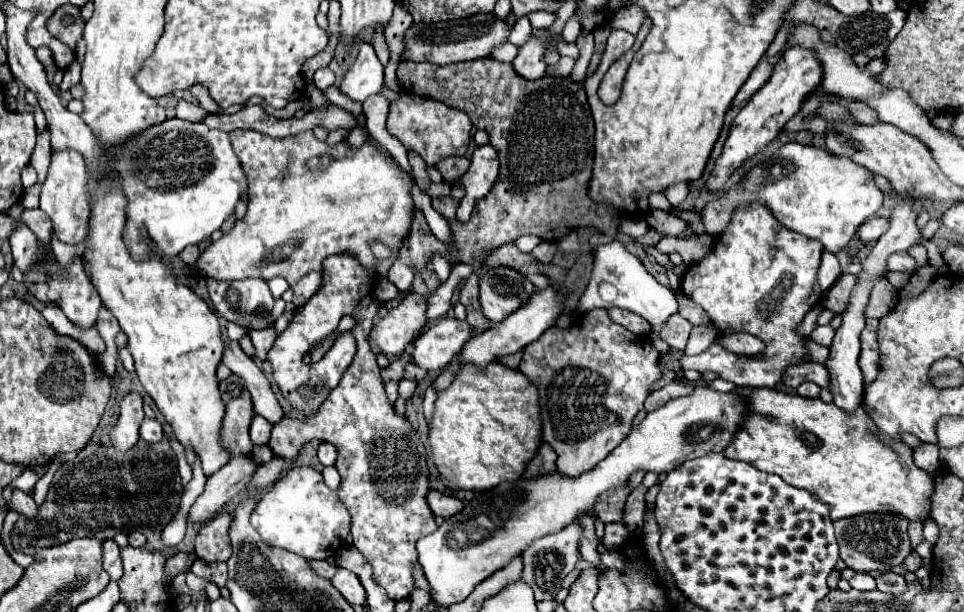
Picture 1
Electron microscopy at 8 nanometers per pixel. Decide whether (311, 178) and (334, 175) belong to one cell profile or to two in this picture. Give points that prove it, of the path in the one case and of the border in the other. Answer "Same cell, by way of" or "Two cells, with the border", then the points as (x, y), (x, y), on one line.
Same cell, by way of (322, 175)

